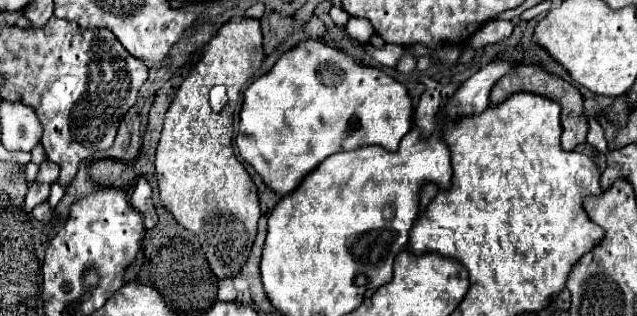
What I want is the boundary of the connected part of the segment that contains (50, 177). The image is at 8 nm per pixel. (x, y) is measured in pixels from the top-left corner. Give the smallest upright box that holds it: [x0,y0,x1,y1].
[37,161,59,183]

